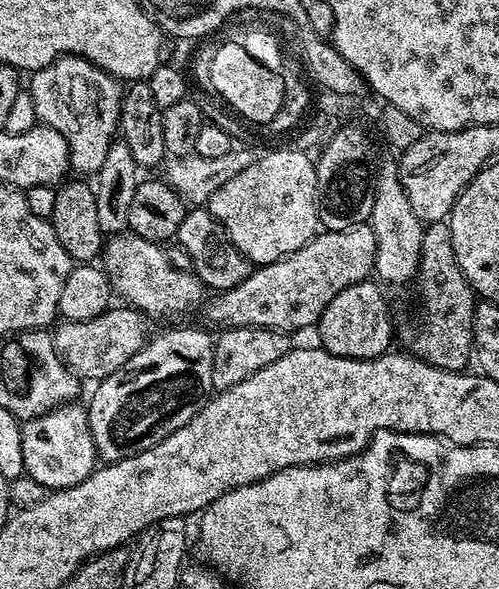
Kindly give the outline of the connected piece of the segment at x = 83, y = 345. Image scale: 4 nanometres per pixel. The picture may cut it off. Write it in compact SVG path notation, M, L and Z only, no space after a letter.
M120 306L109 307L98 316L85 321L62 320L59 323L61 325L56 330L54 328L55 349L58 350L59 356L86 380L89 378L93 379L92 381L100 381L108 377L145 344L144 316L135 308Z

